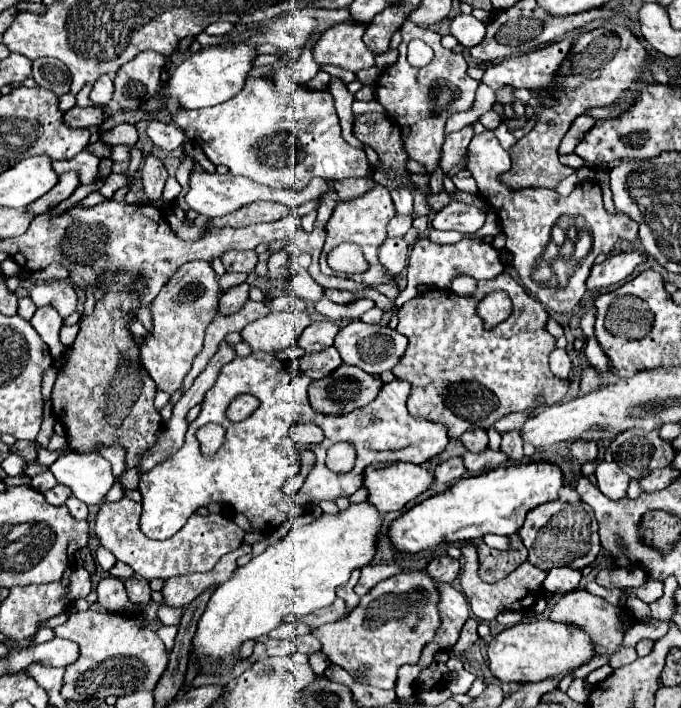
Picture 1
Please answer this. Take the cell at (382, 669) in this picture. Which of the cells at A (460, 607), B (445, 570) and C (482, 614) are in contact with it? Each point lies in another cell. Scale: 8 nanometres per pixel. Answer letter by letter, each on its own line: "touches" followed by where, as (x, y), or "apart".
A: touches (438, 621)
B: touches (430, 576)
C: apart

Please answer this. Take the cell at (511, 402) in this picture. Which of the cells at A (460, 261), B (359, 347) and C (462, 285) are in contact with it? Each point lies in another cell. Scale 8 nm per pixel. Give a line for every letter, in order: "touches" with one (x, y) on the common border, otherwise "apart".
A: touches (490, 278)
B: touches (405, 347)
C: touches (464, 295)

